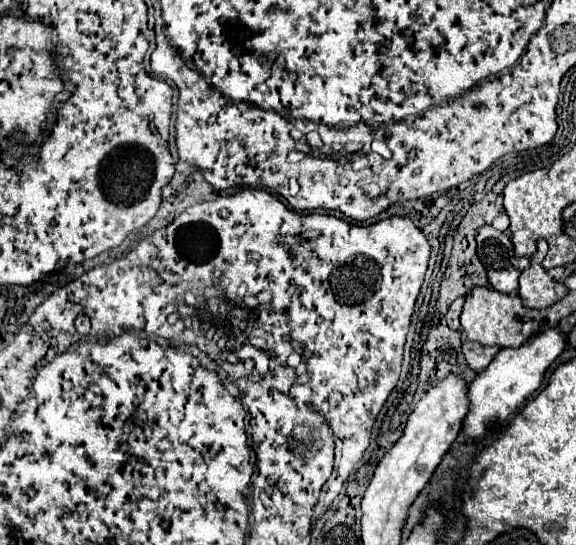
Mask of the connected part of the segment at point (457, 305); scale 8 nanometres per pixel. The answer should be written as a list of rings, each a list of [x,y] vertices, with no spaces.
[[[458,297],[458,299],[448,307],[448,313],[446,313],[446,325],[448,325],[450,329],[460,327],[460,323],[458,323],[458,315],[460,315],[462,305],[464,305],[464,297]]]

